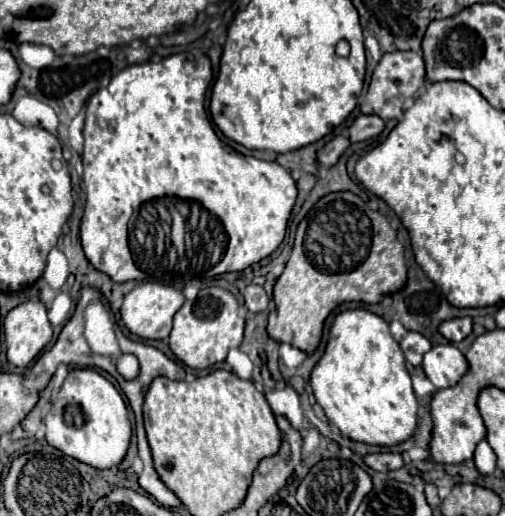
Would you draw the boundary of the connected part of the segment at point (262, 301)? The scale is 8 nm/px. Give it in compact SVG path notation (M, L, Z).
M250 284L246 290L244 290L244 304L250 312L262 312L268 308L268 296L264 292L262 286L254 286Z

